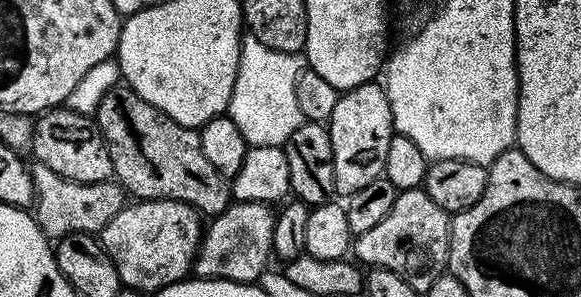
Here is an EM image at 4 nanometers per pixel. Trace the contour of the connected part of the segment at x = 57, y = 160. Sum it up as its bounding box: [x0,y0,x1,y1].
[32,106,114,183]

